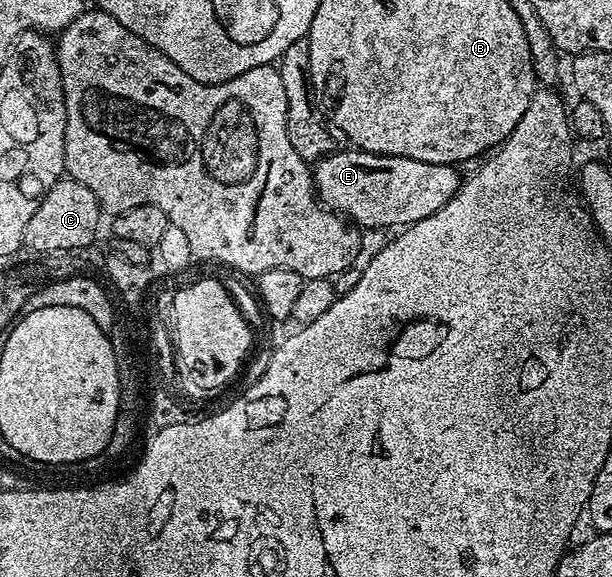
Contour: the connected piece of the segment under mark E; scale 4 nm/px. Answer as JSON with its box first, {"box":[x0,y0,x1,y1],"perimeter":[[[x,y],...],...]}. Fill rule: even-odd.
{"box":[313,149,461,229],"perimeter":[[[337,149],[313,167],[315,194],[329,211],[346,217],[360,229],[395,227],[402,229],[421,221],[454,197],[461,175],[449,163],[426,163],[396,155],[374,155],[372,151]]]}

